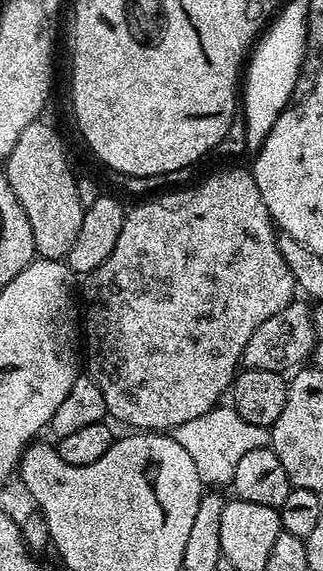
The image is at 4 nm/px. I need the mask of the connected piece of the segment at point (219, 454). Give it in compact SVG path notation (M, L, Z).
M232 405L216 406L203 416L174 427L170 434L178 445L187 450L188 457L195 462L196 473L200 474L202 483L210 487L231 484L236 464L244 454L270 444L269 428L244 421Z

